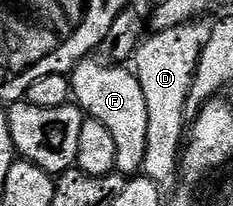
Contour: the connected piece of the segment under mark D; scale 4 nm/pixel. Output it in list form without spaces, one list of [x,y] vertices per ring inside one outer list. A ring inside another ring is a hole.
[[[194,19],[168,31],[151,34],[137,46],[132,56],[134,75],[142,87],[149,112],[146,155],[141,170],[162,187],[172,182],[175,176],[177,178],[179,172],[179,158],[188,125],[184,118],[185,101],[197,71],[198,59],[212,34],[212,26],[209,20]]]

